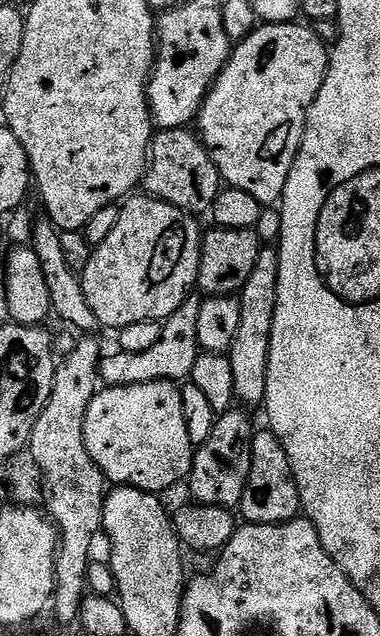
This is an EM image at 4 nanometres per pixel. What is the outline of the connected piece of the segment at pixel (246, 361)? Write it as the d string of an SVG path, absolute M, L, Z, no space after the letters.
M273 247L262 248L259 259L251 271L251 279L241 288L239 294L243 312L239 319L239 332L235 343L228 351L231 372L235 375L235 395L242 406L260 406L267 391L267 359L271 343L271 327L275 323L275 307L279 295L279 255Z

